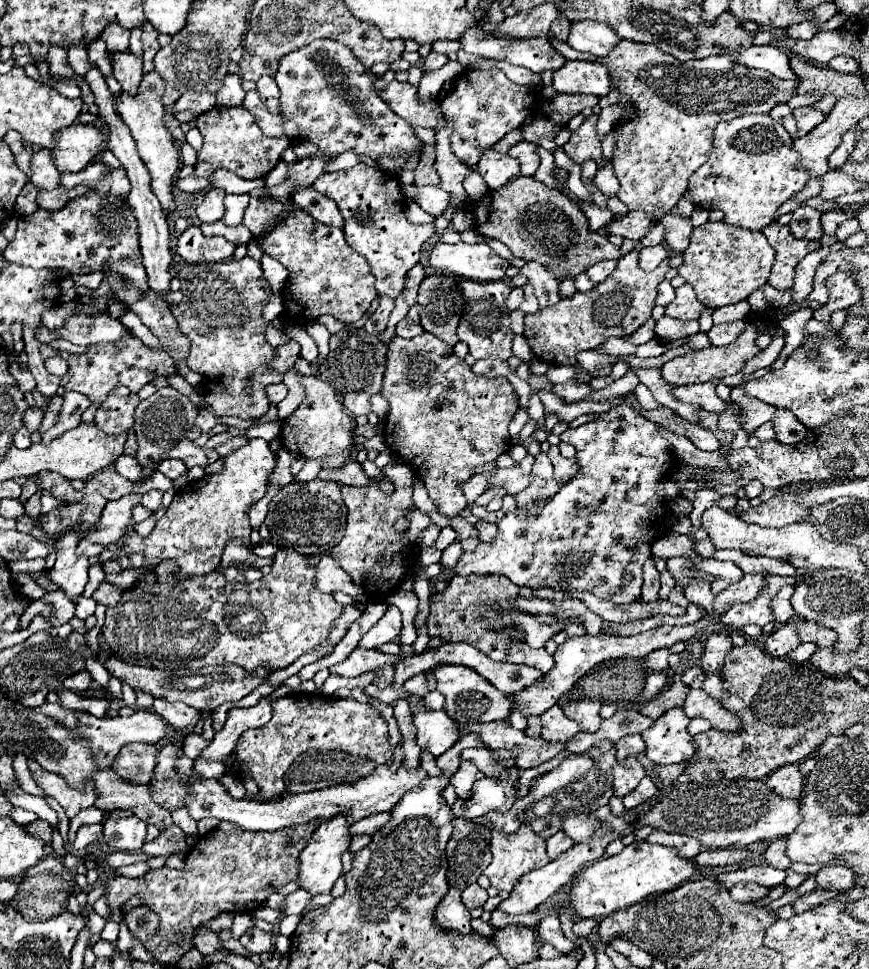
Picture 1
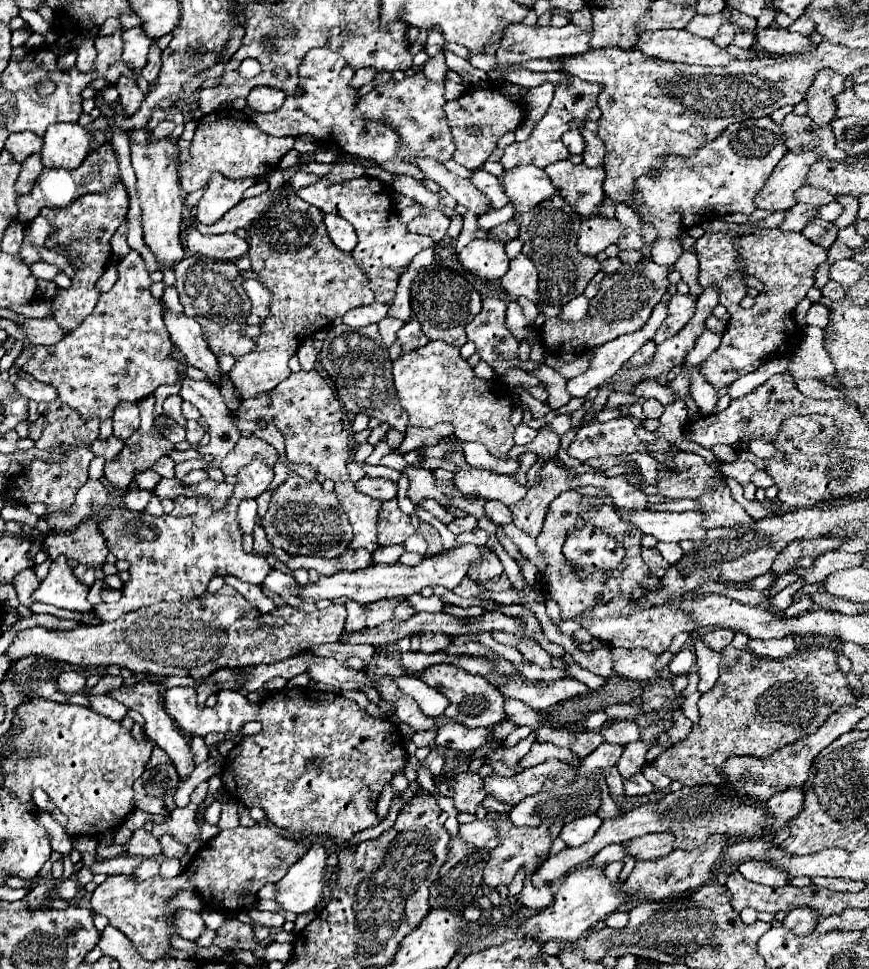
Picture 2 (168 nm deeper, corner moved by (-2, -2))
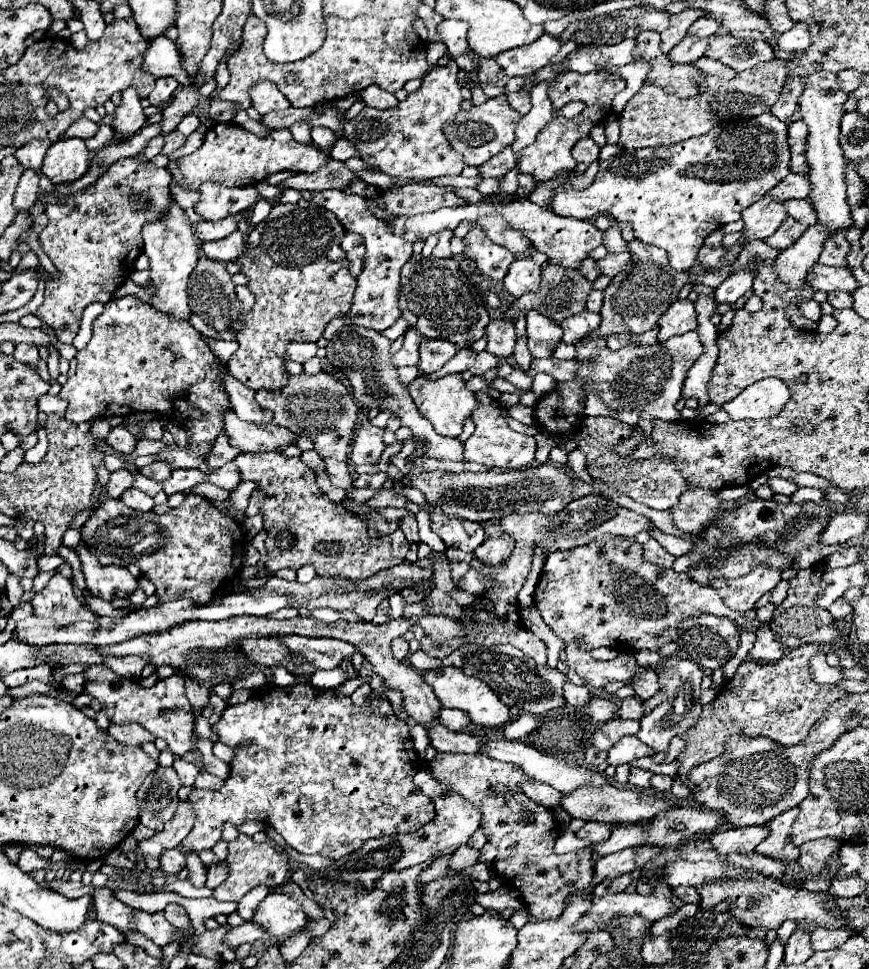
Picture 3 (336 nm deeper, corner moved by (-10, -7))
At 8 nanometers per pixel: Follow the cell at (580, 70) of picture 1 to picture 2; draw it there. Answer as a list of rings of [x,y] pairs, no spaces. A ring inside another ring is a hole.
[[[510,70],[506,74],[506,80],[524,88],[534,88],[540,86],[544,82],[552,82],[552,84],[562,84],[566,82],[566,74],[562,72],[530,72],[530,70]]]

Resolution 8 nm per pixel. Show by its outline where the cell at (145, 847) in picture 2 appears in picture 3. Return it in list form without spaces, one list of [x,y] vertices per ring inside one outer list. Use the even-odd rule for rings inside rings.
[[[178,849],[164,851],[164,855],[162,855],[162,859],[160,859],[160,867],[162,867],[162,871],[168,873],[168,875],[180,873],[180,871],[186,867],[186,857],[184,857]]]

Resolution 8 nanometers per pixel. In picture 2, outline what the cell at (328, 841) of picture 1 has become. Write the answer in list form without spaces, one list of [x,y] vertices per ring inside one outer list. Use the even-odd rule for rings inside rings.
[[[316,842],[294,866],[290,866],[288,874],[276,884],[278,896],[276,902],[294,914],[304,914],[314,910],[314,906],[324,896],[326,886],[326,868],[328,850],[322,842]]]

